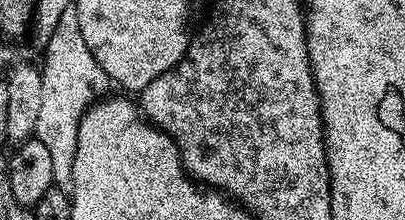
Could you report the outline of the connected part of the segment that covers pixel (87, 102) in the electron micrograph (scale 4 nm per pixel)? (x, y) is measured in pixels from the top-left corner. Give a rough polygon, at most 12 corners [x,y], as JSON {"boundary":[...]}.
{"boundary":[[89,51],[45,77],[34,137],[74,168],[80,119],[109,92]]}

